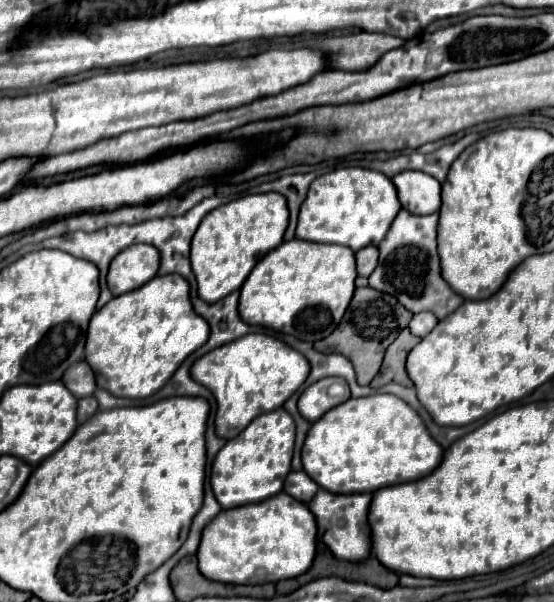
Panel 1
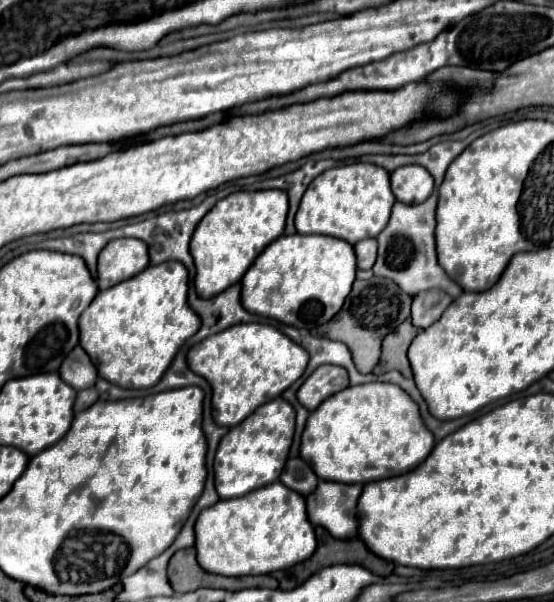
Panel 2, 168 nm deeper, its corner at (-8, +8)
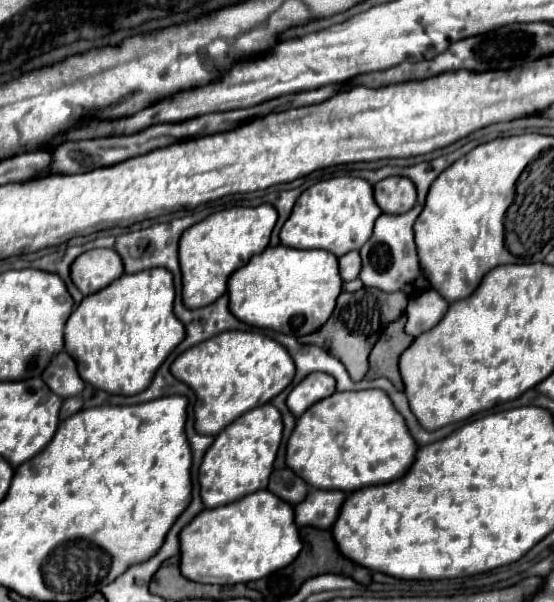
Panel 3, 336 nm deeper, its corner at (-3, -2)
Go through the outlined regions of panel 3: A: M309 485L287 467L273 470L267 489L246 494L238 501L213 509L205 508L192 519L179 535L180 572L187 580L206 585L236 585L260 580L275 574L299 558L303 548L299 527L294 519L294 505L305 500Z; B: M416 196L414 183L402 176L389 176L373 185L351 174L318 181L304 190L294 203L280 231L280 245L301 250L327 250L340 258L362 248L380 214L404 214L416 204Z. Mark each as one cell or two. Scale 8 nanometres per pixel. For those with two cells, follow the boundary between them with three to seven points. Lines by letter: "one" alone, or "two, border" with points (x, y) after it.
A: two, border (267, 489), (285, 500), (292, 507)
B: two, border (373, 185), (373, 200), (382, 212)

